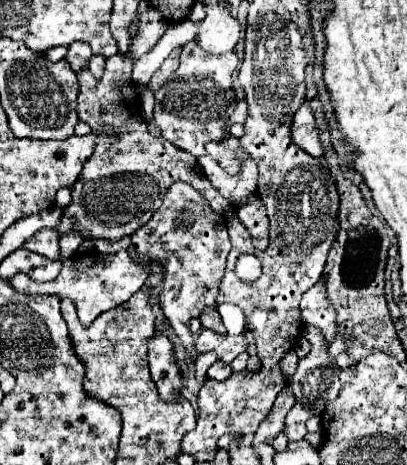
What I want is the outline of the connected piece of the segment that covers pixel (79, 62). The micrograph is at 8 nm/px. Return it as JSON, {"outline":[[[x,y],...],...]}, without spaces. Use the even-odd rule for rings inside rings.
{"outline":[[[73,42],[69,46],[69,52],[67,52],[65,60],[69,62],[69,66],[71,66],[73,72],[79,72],[79,70],[87,68],[87,62],[89,62],[91,56],[93,56],[91,54],[91,46],[87,46],[85,42]]]}

